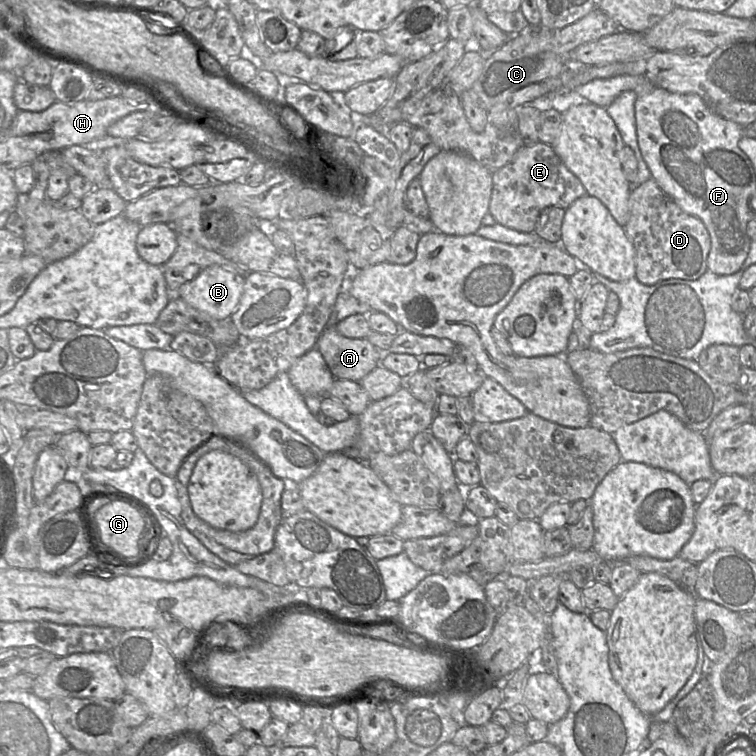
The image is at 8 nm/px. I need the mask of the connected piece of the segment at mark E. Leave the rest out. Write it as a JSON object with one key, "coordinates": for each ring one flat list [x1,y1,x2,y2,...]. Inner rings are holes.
{"coordinates":[[542,142,521,147,509,163,492,173,492,179,489,213,497,223,524,233,535,231,538,217,544,208,556,206,567,209,575,200,587,194,580,179,567,168,553,147]]}

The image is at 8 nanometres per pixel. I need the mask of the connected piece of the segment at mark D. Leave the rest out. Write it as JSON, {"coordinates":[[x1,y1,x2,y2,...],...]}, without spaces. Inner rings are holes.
{"coordinates":[[653,178,632,188,629,212,624,230,635,250,635,277,640,283,651,286,671,278,696,280,708,270,711,240,705,225,682,211]]}

